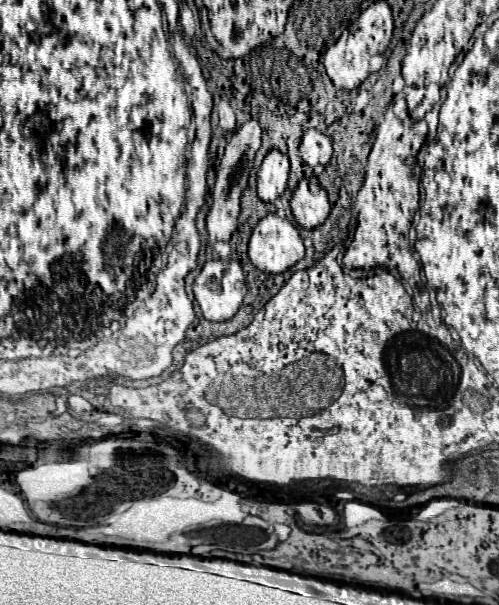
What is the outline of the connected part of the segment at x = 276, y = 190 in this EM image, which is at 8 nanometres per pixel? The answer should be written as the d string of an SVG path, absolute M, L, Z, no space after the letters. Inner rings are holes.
M270 151L258 171L258 197L264 203L274 203L288 189L290 161L280 151Z

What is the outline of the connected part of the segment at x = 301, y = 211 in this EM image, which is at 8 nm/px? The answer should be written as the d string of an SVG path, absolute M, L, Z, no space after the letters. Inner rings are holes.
M302 179L290 199L290 209L296 223L304 229L320 227L330 215L330 201L326 189L318 179Z

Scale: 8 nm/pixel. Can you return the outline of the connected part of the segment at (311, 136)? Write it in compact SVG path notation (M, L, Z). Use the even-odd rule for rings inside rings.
M308 129L302 137L302 143L300 143L300 153L302 153L302 159L306 165L310 167L316 167L316 165L330 165L330 159L332 159L332 141L330 137L326 137L324 133L316 131L316 129Z

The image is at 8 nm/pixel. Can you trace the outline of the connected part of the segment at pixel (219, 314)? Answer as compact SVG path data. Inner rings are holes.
M206 261L192 289L204 319L214 323L232 319L248 291L238 261Z

